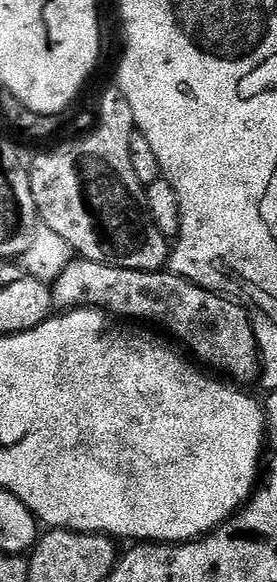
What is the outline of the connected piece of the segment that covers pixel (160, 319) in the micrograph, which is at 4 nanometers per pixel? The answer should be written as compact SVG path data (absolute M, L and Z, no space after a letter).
M73 257L70 265L62 269L62 277L58 277L51 288L52 302L57 308L64 311L95 309L112 317L121 315L124 319L149 323L165 331L169 340L177 339L181 343L179 346L197 364L237 385L248 385L244 383L252 383L255 379L257 382L261 374L260 346L256 343L248 314L238 304L172 274L171 270L131 271Z

